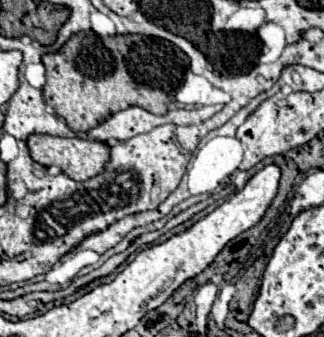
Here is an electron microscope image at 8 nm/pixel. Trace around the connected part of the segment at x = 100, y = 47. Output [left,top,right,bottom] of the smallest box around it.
[43,31,189,131]

